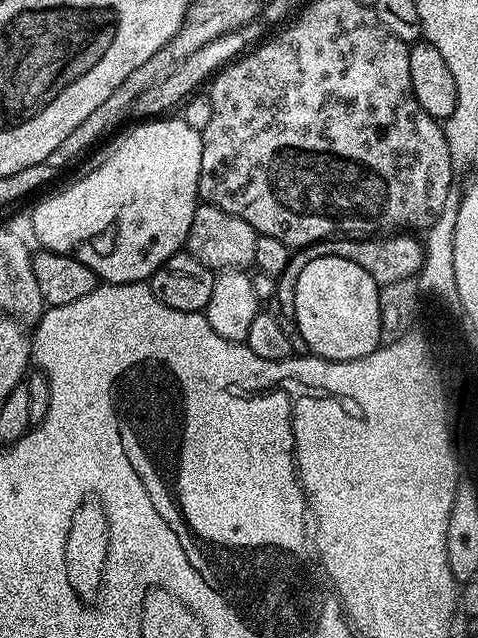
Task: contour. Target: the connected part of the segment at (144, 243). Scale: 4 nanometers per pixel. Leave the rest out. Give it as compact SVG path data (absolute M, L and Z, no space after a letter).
M153 118L148 122L141 122L138 128L133 128L117 144L117 149L106 155L104 162L97 170L92 170L86 176L78 175L74 184L66 186L62 192L57 192L54 196L49 196L46 200L41 200L33 208L33 232L37 235L37 240L42 249L46 252L58 252L64 256L73 256L83 266L87 266L98 278L104 278L111 284L136 284L148 281L154 270L163 266L167 258L171 258L177 252L186 247L191 230L191 218L195 214L199 197L197 187L199 186L199 170L201 169L201 132L198 129L187 126L187 122L180 118Z

